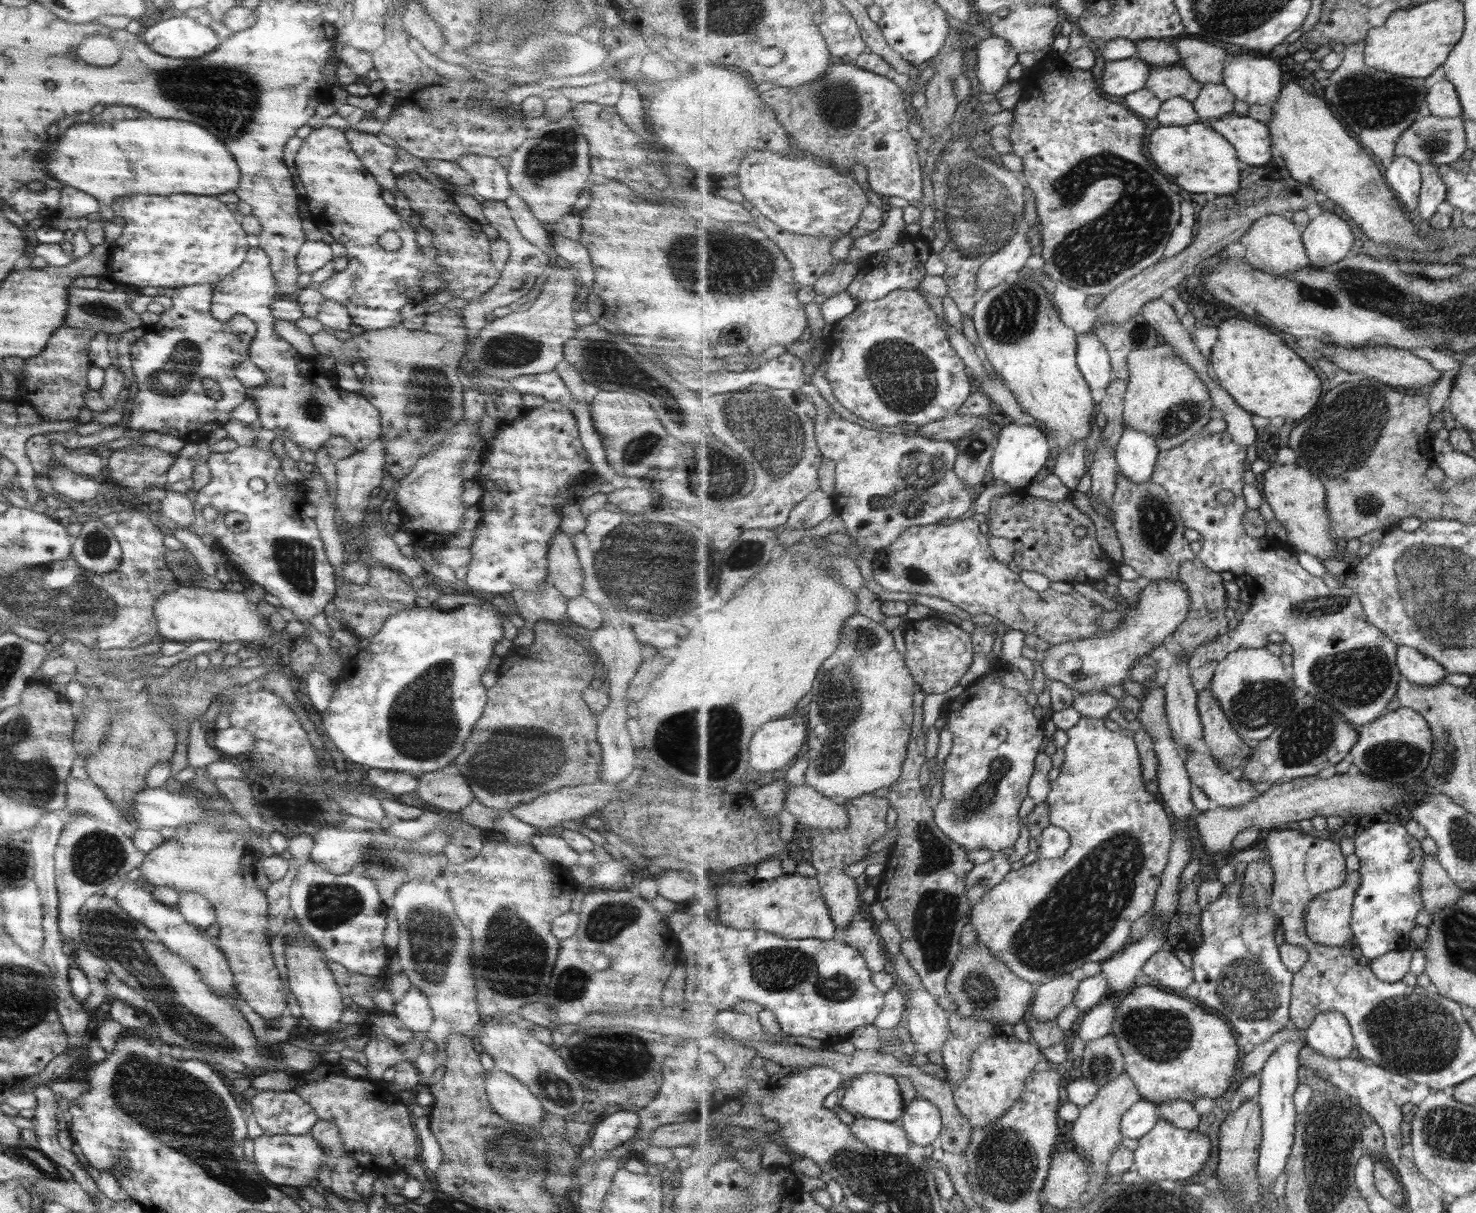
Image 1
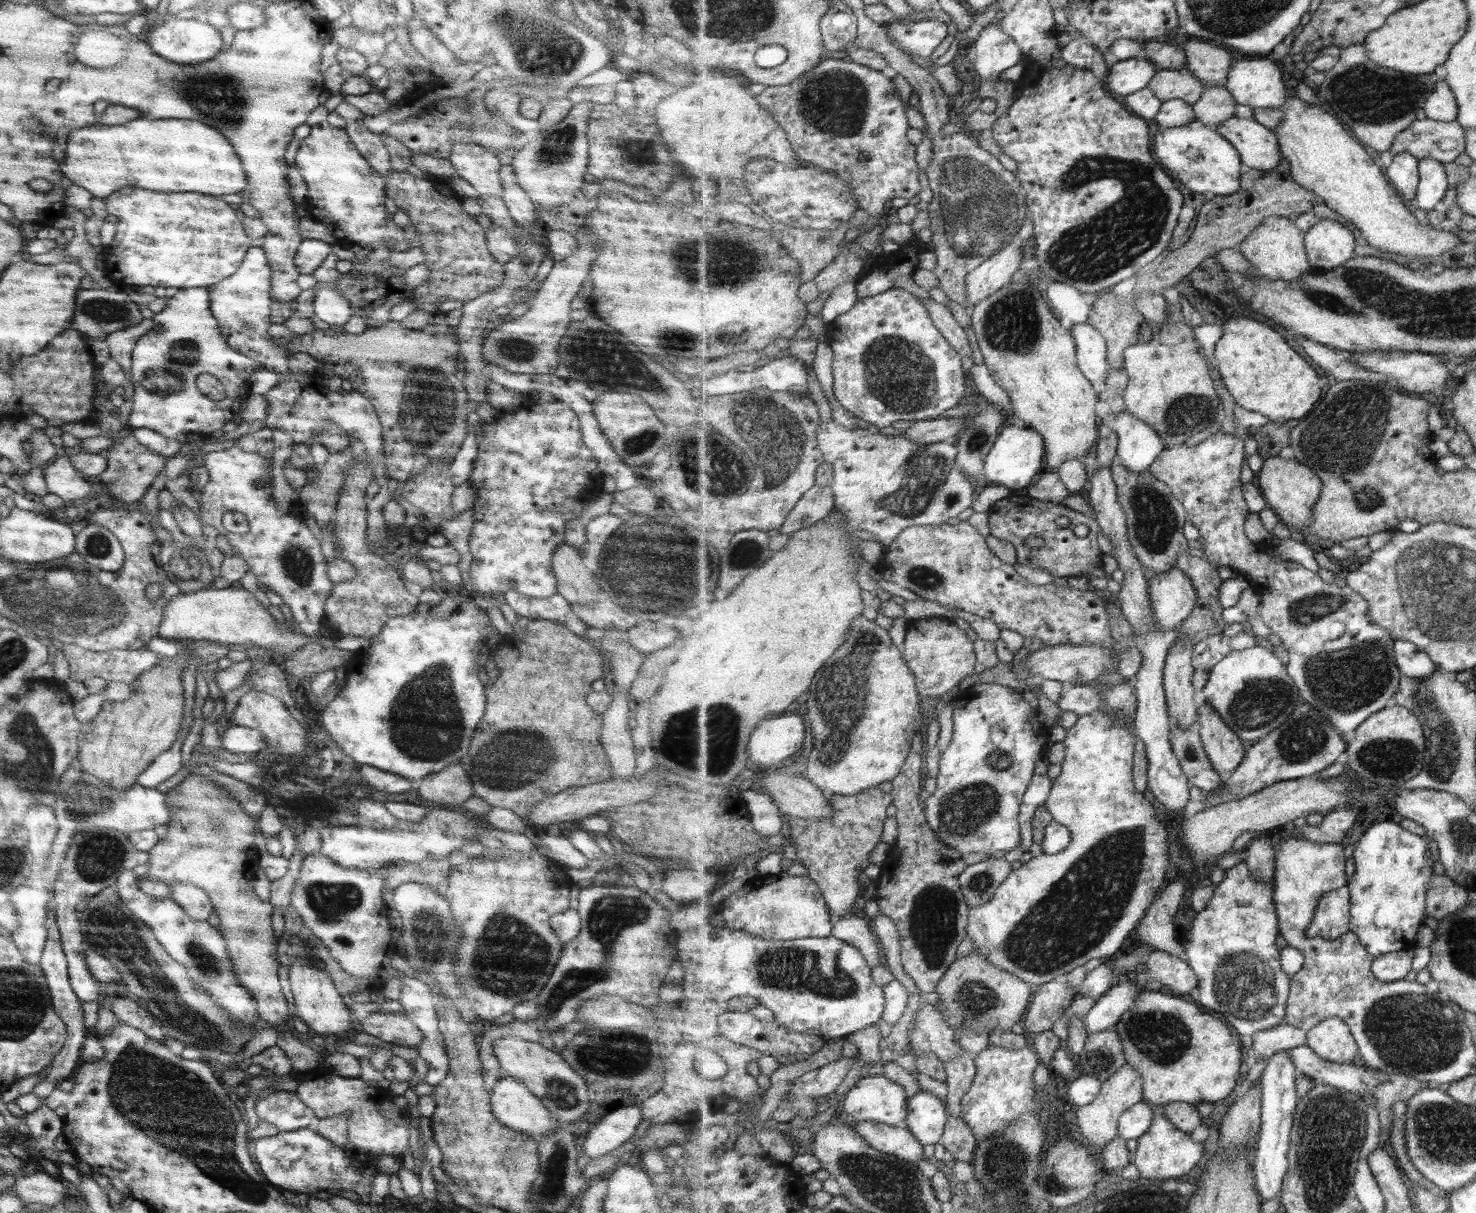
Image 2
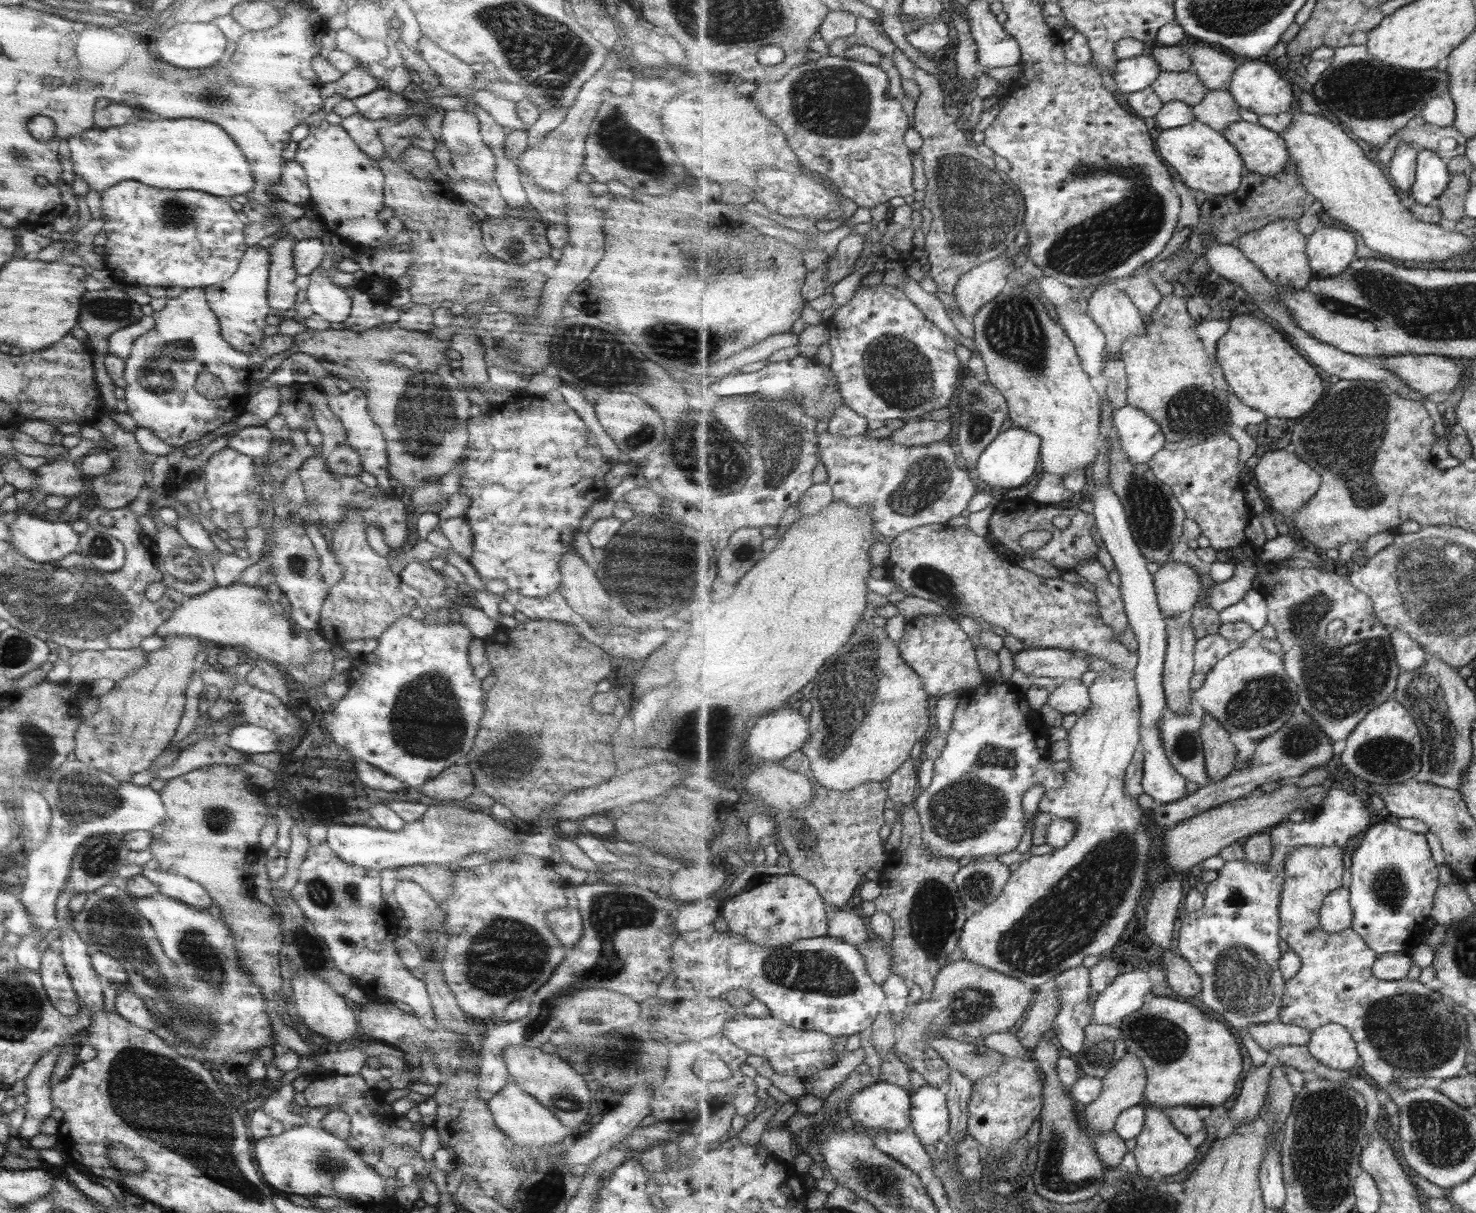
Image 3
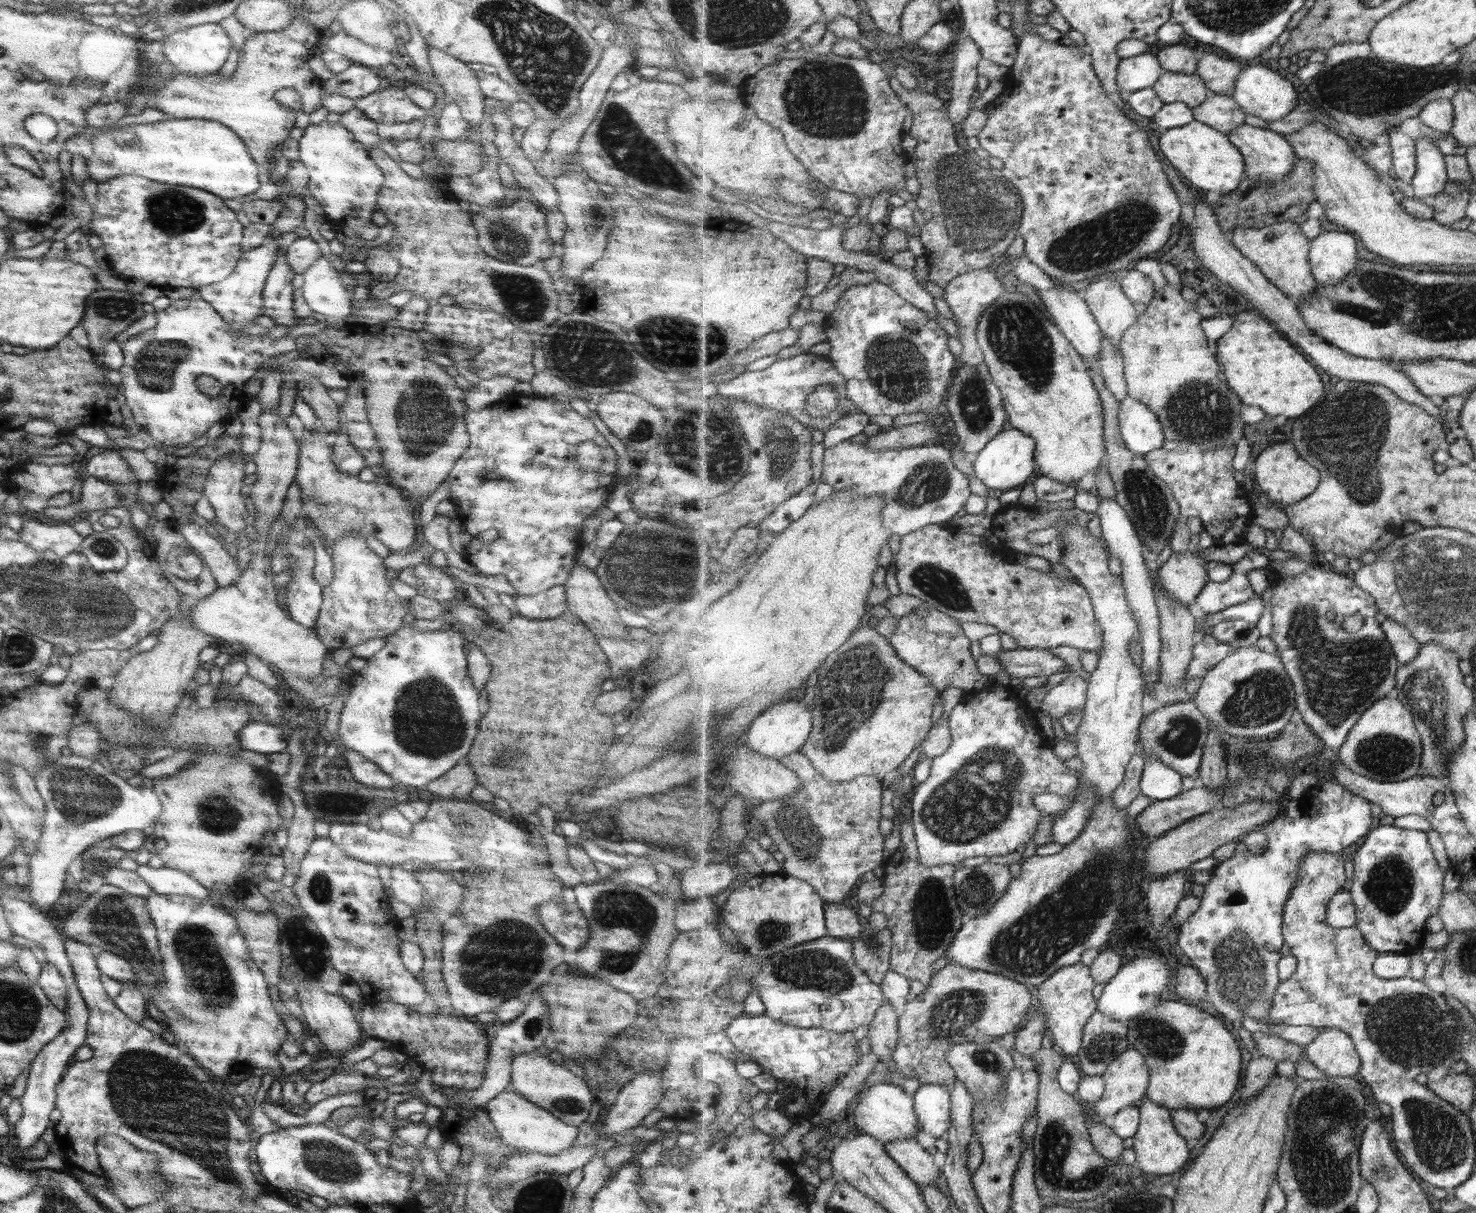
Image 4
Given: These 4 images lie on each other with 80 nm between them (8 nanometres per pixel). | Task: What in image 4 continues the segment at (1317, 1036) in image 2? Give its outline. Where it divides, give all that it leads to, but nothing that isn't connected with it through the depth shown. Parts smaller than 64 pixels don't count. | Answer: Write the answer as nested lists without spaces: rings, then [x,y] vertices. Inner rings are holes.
[[[1325,1029],[1305,1047],[1306,1056],[1330,1078],[1355,1078],[1362,1069],[1362,1058],[1350,1034],[1343,1030]]]

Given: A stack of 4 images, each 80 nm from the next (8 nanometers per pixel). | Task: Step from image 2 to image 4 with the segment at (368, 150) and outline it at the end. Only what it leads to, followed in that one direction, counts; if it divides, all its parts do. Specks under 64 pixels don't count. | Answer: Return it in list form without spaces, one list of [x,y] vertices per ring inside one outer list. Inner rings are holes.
[[[354,104],[340,116],[339,122],[365,150],[379,147],[376,123],[367,118],[363,112],[358,111]]]

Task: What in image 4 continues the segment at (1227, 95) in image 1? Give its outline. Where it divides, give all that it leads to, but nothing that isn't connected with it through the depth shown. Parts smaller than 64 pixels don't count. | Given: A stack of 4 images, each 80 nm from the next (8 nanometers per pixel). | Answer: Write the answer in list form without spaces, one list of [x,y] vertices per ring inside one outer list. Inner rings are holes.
[[[1213,93],[1201,105],[1194,108],[1195,120],[1207,123],[1223,134],[1231,134],[1245,124],[1245,111],[1233,96]]]

